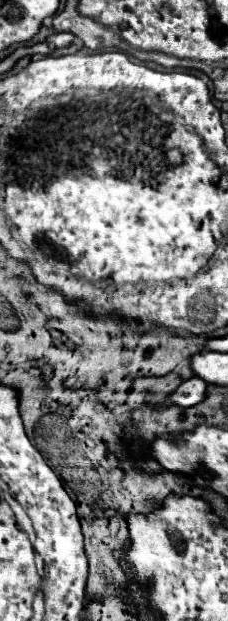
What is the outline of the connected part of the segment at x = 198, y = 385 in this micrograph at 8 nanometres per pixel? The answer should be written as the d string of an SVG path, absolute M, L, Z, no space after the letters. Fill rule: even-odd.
M189 378L181 386L183 386L181 394L185 394L181 398L195 398L195 402L201 402L205 392L207 392L207 384L201 378Z

